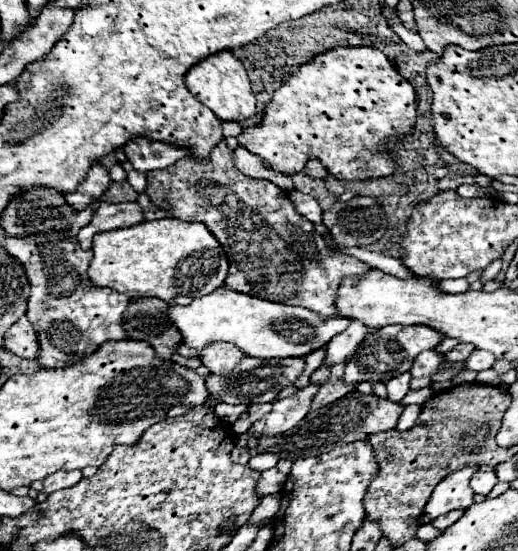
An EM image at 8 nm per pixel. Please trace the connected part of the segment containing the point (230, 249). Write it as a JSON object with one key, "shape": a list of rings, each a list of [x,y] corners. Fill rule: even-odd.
{"shape":[[[219,142],[205,158],[185,158],[177,164],[171,164],[169,168],[149,172],[147,194],[155,206],[171,212],[175,218],[185,222],[203,222],[211,230],[229,258],[229,276],[225,280],[225,288],[229,290],[257,296],[269,302],[305,306],[325,318],[331,318],[337,314],[335,296],[339,282],[345,276],[365,274],[367,270],[365,262],[329,250],[325,240],[315,232],[315,226],[293,208],[287,192],[269,180],[253,180],[241,174],[233,166],[233,156],[225,142]]]}

